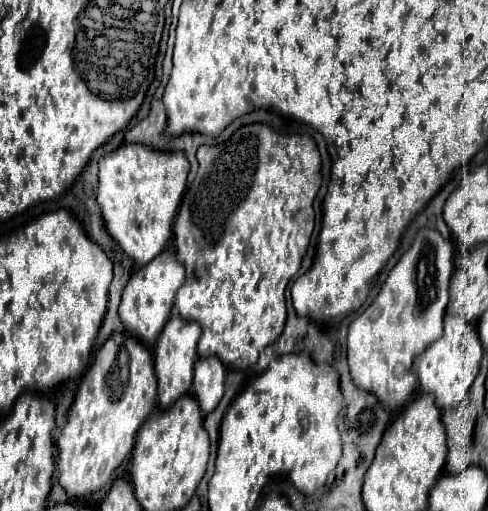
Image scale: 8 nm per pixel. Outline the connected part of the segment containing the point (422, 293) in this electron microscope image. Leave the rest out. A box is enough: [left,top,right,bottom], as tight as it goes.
[349,228,453,410]

